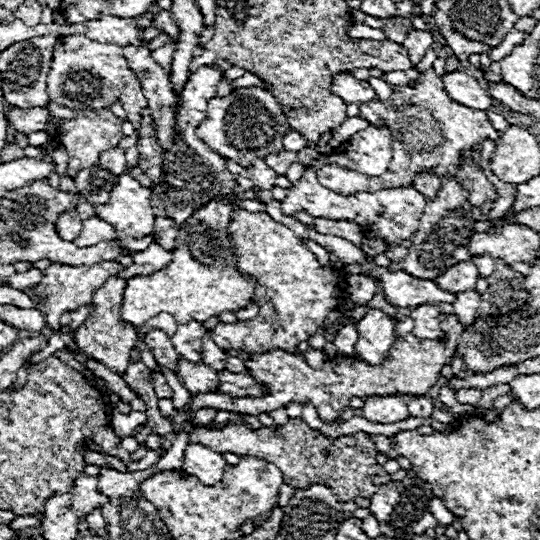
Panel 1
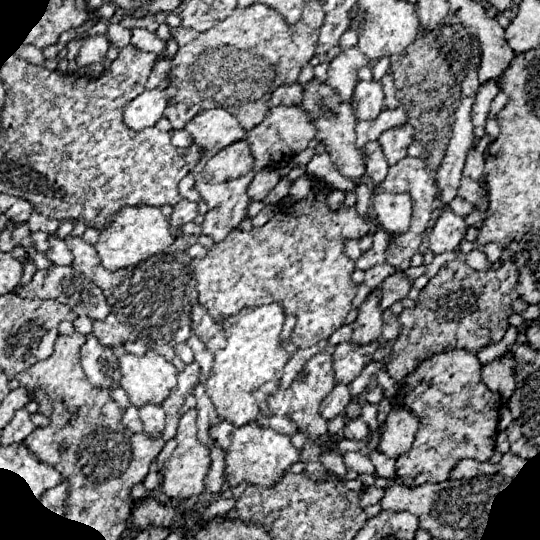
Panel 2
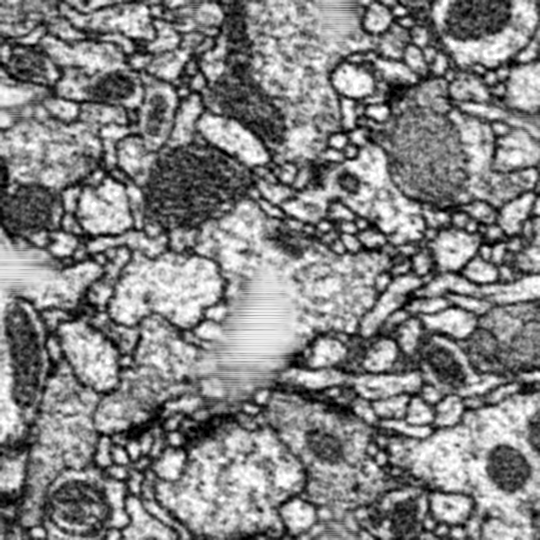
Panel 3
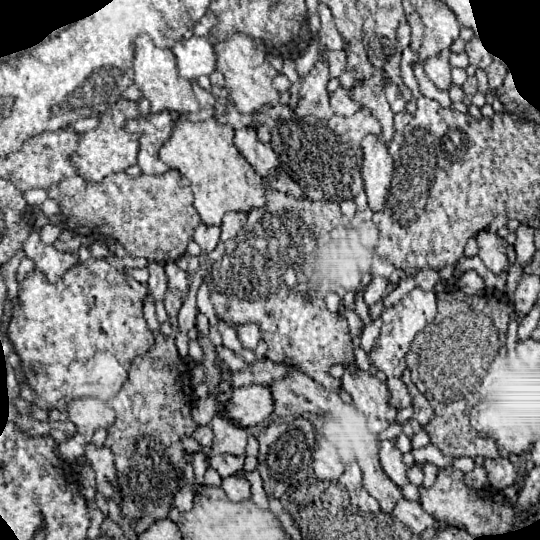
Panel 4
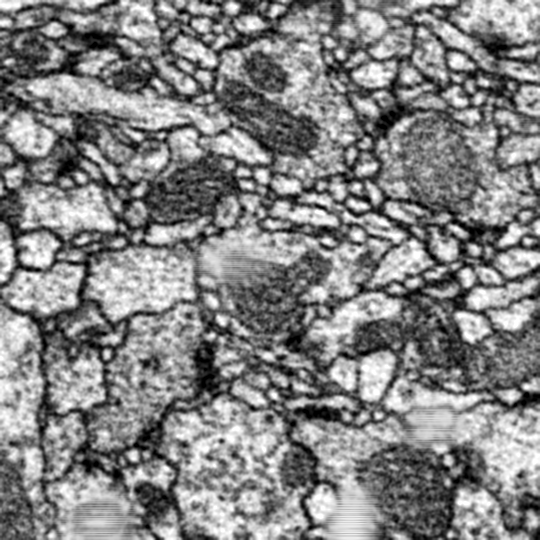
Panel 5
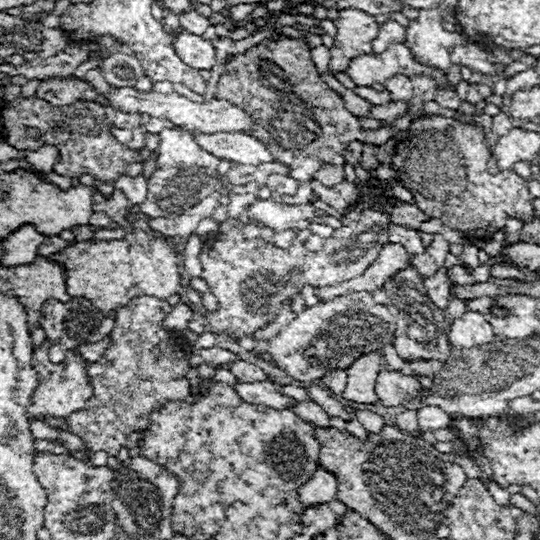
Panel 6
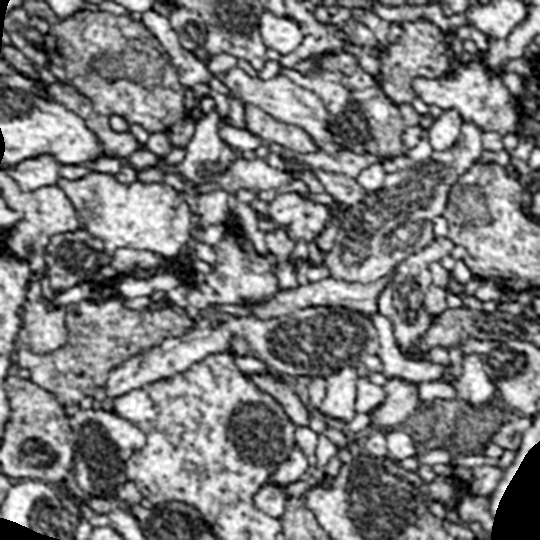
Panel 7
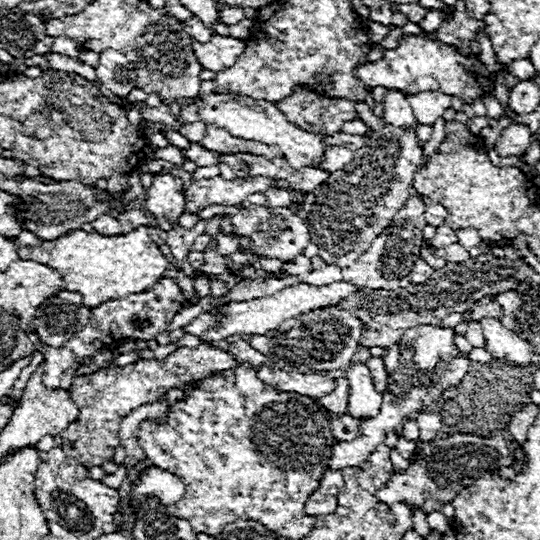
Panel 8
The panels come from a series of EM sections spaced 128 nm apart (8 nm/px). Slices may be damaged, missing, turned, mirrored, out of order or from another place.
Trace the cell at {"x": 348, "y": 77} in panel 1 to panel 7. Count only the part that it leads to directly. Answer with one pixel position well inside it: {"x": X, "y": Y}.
{"x": 480, "y": 97}

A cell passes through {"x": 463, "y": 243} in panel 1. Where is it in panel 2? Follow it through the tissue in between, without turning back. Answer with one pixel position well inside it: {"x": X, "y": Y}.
{"x": 337, "y": 121}

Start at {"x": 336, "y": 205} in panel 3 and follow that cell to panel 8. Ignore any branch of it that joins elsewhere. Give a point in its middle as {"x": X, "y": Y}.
{"x": 336, "y": 157}

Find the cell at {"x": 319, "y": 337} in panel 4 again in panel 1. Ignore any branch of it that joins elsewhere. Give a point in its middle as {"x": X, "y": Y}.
{"x": 294, "y": 293}

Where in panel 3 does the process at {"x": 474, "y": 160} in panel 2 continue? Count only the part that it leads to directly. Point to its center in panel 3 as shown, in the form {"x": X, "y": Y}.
{"x": 450, "y": 410}

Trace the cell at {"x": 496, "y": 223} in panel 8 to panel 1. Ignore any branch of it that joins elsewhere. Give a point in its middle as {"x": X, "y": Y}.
{"x": 422, "y": 118}

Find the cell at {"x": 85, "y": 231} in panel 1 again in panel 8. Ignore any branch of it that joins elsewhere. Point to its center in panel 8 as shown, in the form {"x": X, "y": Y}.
{"x": 0, "y": 251}

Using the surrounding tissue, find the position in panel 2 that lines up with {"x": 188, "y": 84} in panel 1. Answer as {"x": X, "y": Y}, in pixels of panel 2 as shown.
{"x": 67, "y": 255}

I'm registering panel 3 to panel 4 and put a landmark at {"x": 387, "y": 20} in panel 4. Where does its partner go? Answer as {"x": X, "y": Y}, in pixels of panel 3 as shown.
{"x": 105, "y": 61}

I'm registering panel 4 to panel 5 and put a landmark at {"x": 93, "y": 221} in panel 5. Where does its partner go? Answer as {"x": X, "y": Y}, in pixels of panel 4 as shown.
{"x": 241, "y": 85}

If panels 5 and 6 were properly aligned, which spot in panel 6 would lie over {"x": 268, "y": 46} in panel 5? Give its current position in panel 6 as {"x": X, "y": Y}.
{"x": 263, "y": 43}

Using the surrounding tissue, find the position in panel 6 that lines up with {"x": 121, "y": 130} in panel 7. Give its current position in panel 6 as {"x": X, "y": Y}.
{"x": 79, "y": 186}

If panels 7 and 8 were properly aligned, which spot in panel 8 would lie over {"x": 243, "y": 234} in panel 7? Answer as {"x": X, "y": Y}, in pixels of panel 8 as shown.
{"x": 226, "y": 255}

